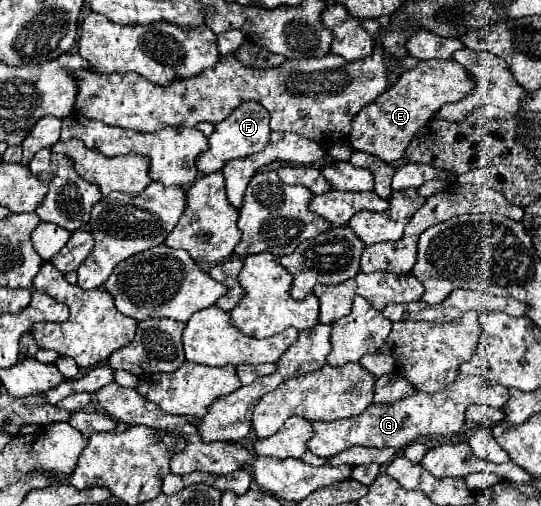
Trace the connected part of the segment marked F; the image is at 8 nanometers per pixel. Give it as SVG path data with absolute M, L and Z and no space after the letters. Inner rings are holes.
M253 101L241 103L241 107L237 107L225 121L215 125L215 131L209 137L209 149L199 155L195 165L205 175L213 173L213 171L221 171L225 161L261 151L269 143L269 133L271 133L269 111L265 111L265 107L261 107L259 103L253 103Z

